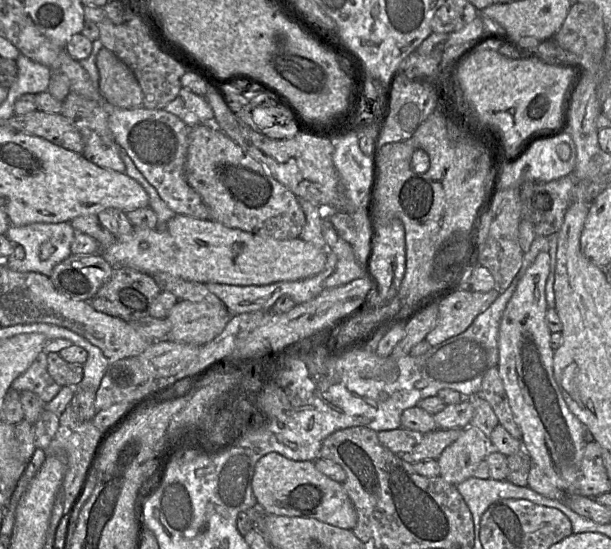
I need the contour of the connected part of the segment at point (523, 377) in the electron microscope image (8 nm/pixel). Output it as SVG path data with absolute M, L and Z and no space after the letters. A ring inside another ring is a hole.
M542 251L518 281L500 320L497 367L514 420L521 430L523 448L530 456L532 463L538 466L557 488L566 493L575 493L575 482L586 443L583 424L568 408L554 378L554 350L550 346L551 332L545 322L547 310L545 283L549 271L550 255Z

